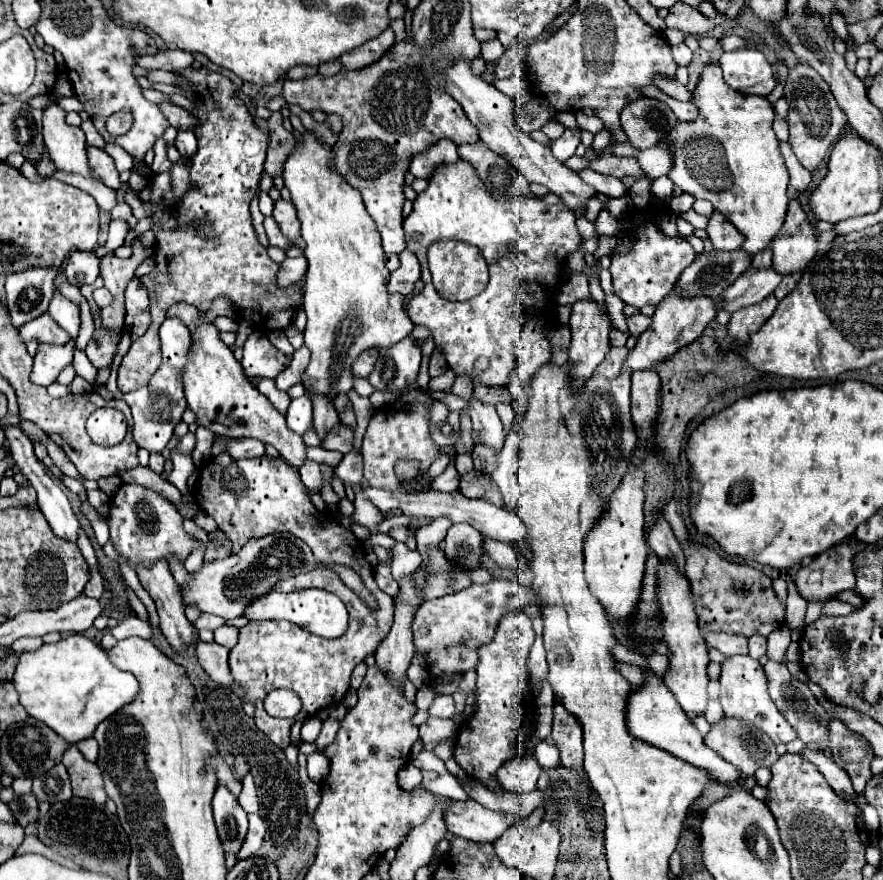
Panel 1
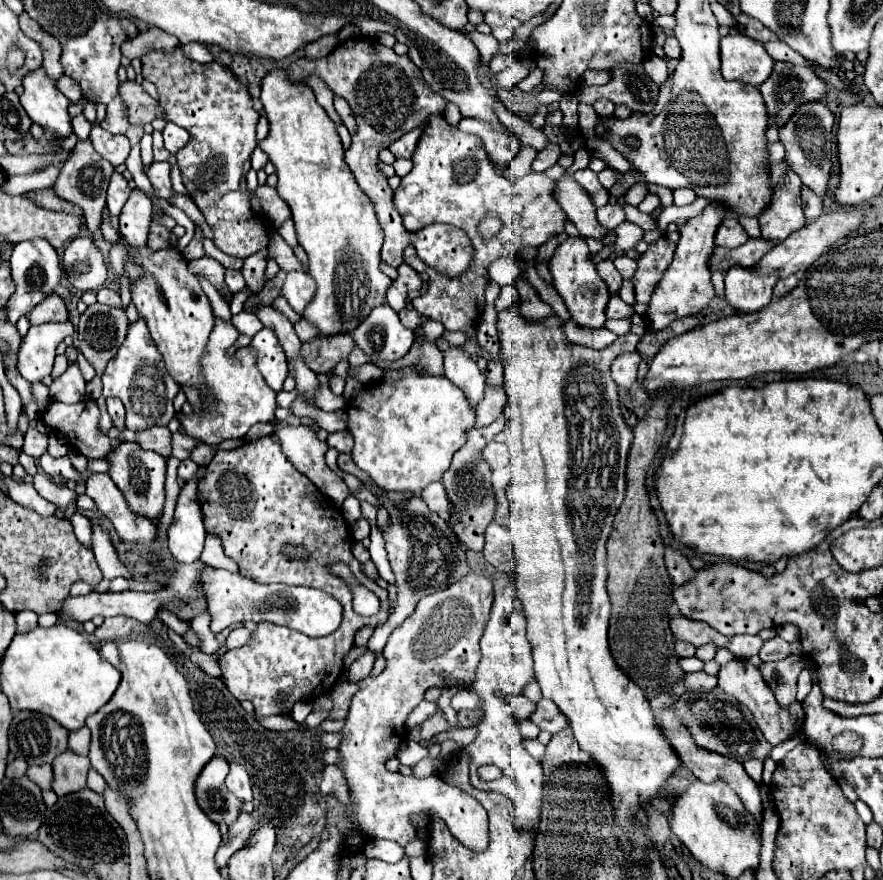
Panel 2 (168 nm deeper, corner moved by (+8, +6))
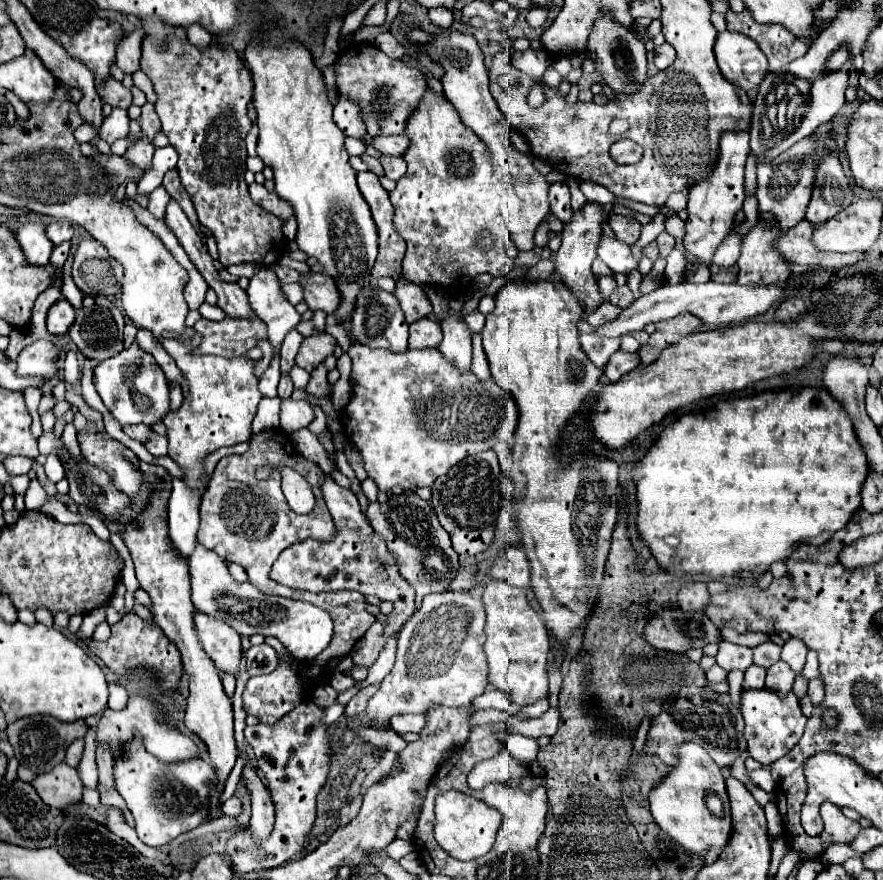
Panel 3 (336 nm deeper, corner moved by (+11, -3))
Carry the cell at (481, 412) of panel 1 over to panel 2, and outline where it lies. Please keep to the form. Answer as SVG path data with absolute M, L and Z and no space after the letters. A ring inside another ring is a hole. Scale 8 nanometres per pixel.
M438 337L436 345L444 353L444 375L458 385L466 393L470 405L476 407L484 397L484 373L480 373L476 361L464 353L462 345L452 347L444 337Z

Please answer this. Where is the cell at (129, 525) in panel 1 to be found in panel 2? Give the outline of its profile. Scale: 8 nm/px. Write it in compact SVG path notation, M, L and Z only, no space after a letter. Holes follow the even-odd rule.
M120 443L120 445L116 445L116 449L112 449L112 453L108 453L106 461L110 465L108 475L112 477L116 487L124 493L128 505L136 513L140 513L148 519L158 519L162 515L162 507L164 507L166 459L158 453L140 449L138 443Z

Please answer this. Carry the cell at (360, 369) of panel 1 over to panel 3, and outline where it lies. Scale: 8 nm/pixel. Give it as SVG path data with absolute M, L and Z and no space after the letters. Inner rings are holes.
M313 334L303 340L295 356L295 364L307 372L313 372L327 356L335 352L337 340L331 334Z

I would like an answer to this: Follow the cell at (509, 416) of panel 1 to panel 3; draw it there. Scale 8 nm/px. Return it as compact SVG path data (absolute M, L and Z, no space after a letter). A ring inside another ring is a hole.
M485 450L469 458L463 458L447 474L435 480L431 504L437 512L441 526L449 532L453 548L459 556L481 554L491 544L503 500L499 484L501 484L501 470L497 454L493 450Z

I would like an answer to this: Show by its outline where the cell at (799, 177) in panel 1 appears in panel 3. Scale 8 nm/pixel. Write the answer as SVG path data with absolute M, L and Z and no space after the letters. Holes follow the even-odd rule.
M803 220L793 230L787 230L781 234L771 246L789 262L799 266L823 266L823 268L837 268L837 266L849 266L865 258L865 252L861 254L825 254L821 250L813 250L811 244L813 224Z

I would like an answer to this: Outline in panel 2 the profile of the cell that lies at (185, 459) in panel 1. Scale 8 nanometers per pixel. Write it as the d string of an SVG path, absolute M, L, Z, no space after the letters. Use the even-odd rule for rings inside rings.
M172 433L172 455L178 459L186 459L188 453L198 445L198 439L192 439L182 433Z

